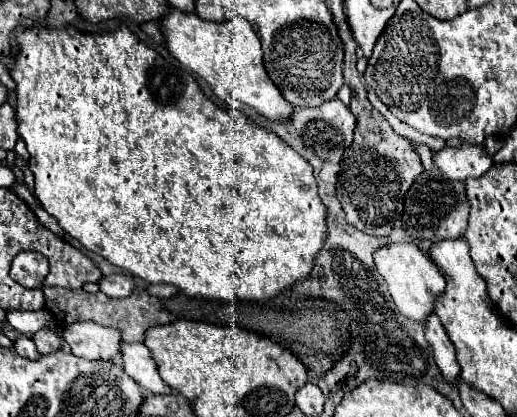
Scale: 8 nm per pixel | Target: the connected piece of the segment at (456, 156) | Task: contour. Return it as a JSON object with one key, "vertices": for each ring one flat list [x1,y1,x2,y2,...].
{"vertices":[[471,143,441,149,433,155,433,159,439,171,455,181,481,177,493,165,493,157,487,153,485,145,471,145]]}

